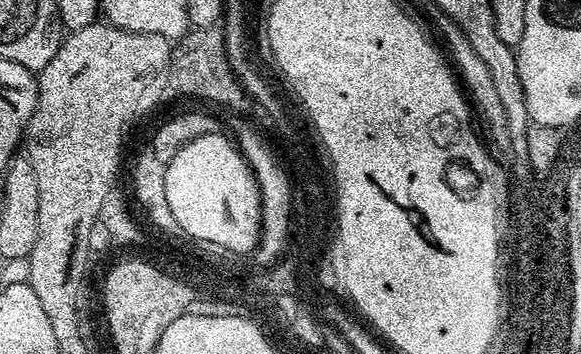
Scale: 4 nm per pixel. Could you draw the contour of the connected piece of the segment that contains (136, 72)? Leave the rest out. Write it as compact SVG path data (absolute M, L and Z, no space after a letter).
M96 20L91 26L67 33L56 56L52 56L52 60L48 60L48 64L37 75L38 108L30 117L24 135L24 154L30 159L32 172L36 172L36 188L40 192L40 228L29 256L29 283L55 335L58 335L58 279L63 274L64 266L71 267L73 258L83 249L81 222L90 225L90 219L98 210L102 196L114 177L117 148L123 131L127 130L135 115L142 113L154 103L154 98L158 98L158 92L146 86L148 82L144 76L140 35Z

